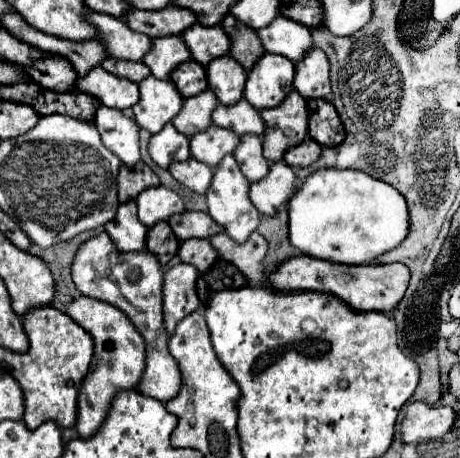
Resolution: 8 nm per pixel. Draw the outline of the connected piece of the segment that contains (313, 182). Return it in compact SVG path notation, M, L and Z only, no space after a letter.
M315 170L289 198L287 212L289 242L303 254L339 264L371 264L379 254L401 244L409 230L405 198L361 170Z

